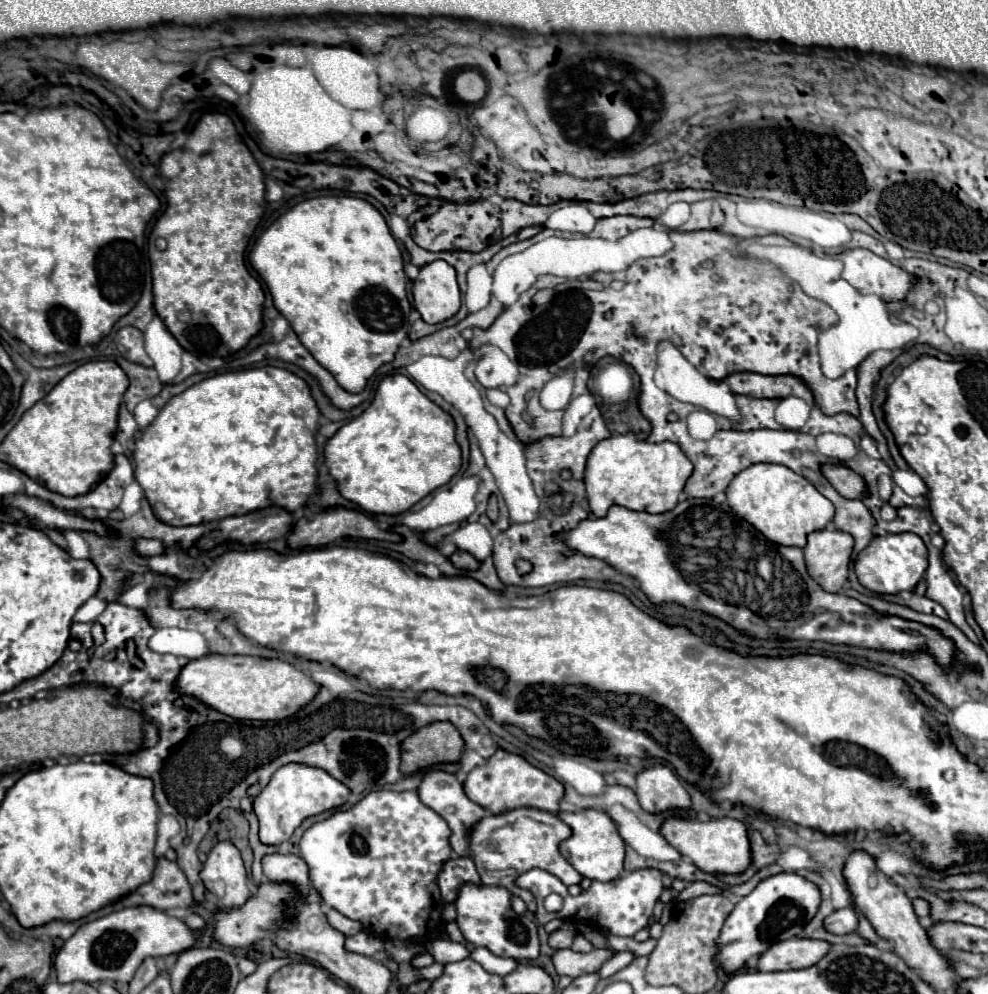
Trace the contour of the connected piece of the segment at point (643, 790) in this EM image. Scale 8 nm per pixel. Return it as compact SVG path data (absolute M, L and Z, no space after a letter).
M653 765L637 773L635 793L639 805L645 811L667 811L667 809L689 809L691 799L679 777L667 765Z

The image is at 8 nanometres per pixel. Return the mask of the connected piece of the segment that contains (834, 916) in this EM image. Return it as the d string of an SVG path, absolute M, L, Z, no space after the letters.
M853 907L839 909L839 911L831 913L831 915L825 919L825 929L827 929L829 933L835 933L835 935L855 933L855 931L857 931L857 925L859 925L859 919L857 919L857 913L855 913Z

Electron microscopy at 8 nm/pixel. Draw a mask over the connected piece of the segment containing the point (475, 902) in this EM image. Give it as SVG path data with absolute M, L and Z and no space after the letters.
M463 883L457 891L455 909L455 923L459 925L465 939L475 947L487 947L491 953L499 957L511 957L515 961L533 959L539 955L537 925L527 915L517 915L511 909L511 893L505 887Z

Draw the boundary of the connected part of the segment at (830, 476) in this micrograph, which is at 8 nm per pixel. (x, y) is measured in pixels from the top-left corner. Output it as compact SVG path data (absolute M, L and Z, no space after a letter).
M825 463L821 473L847 499L859 499L859 495L863 495L863 487L867 487L865 481L843 463Z

